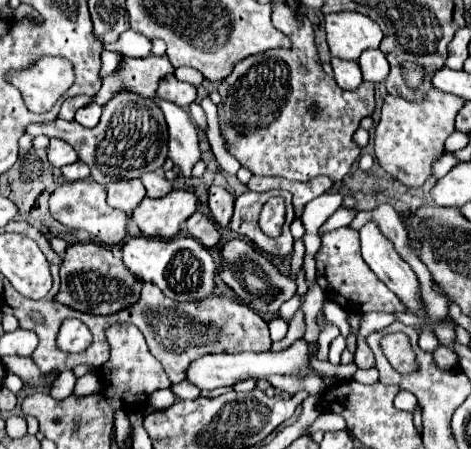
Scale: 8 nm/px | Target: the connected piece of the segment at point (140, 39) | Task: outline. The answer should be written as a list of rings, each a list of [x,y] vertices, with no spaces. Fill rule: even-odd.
[[[128,29],[120,35],[120,39],[114,45],[106,45],[106,49],[114,53],[124,53],[126,57],[148,57],[152,53],[152,43],[144,35]]]

